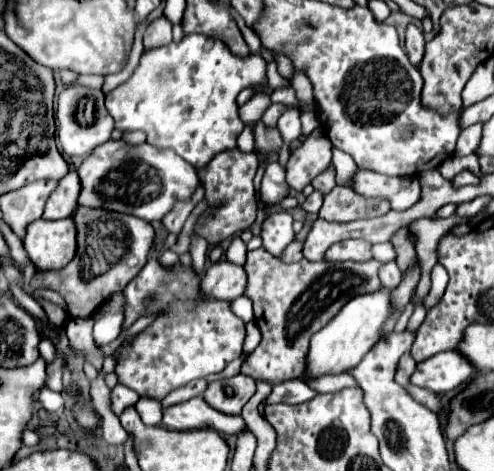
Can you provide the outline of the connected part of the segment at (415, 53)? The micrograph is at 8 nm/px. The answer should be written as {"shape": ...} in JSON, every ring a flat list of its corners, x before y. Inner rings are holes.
{"shape":[[408,24,406,28,406,52,408,52,408,58,412,60,412,64,420,64,420,58,424,56,424,34,422,30,416,26,416,24]]}

